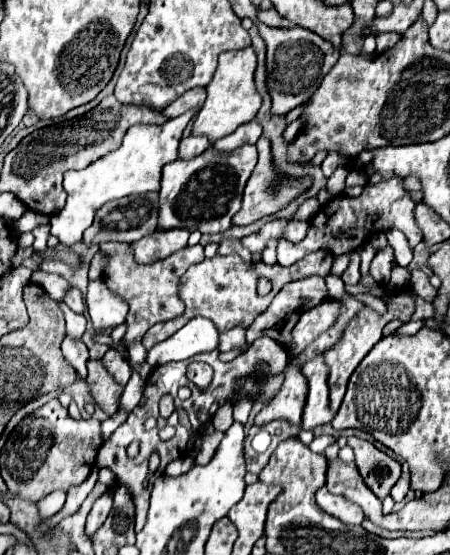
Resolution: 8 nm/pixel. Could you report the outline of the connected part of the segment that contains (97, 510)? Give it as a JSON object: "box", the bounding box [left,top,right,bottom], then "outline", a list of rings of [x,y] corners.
{"box":[86,493,112,537],"outline":[[[104,493],[92,507],[90,515],[88,515],[88,521],[86,521],[86,535],[92,537],[96,533],[96,529],[102,527],[102,523],[106,521],[108,513],[112,509],[112,497],[108,493]]]}

